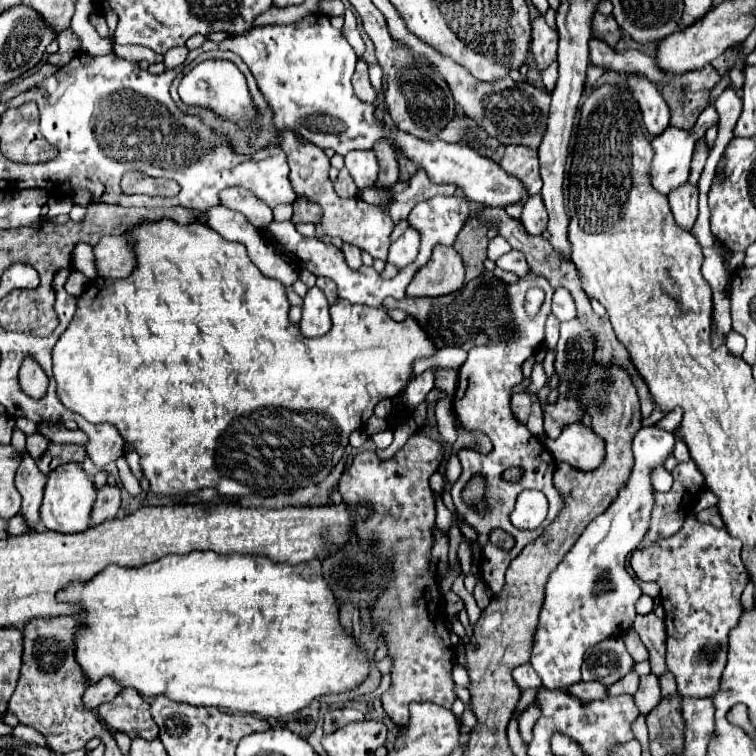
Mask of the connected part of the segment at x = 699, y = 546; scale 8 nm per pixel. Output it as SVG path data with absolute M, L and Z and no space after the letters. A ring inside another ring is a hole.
M688 516L684 526L670 538L660 540L658 544L650 544L646 548L638 548L632 554L632 568L638 574L640 580L654 580L660 586L660 598L662 606L666 610L666 664L668 670L674 674L678 692L682 696L694 696L694 698L708 698L714 696L720 688L722 670L728 660L728 636L730 630L738 624L738 618L742 616L742 604L740 594L748 584L746 568L740 560L740 546L736 538L728 534L728 530L718 530L710 524L698 522L694 516Z

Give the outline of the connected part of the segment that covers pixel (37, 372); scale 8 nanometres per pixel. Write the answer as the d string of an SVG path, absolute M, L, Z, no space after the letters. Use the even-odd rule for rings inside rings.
M26 356L20 366L20 386L32 398L42 398L48 388L48 376L44 370L34 362L34 358Z

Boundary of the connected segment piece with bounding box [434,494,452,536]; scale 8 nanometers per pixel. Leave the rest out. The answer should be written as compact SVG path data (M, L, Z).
M434 496L436 500L436 526L440 528L440 532L444 532L446 536L450 534L450 526L452 526L452 512L442 504L442 496Z

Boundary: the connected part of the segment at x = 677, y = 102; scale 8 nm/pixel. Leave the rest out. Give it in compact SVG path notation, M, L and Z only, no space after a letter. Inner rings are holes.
M708 64L702 70L674 76L668 84L664 84L662 96L670 106L670 122L692 130L700 112L710 106L712 90L720 80L722 76Z

